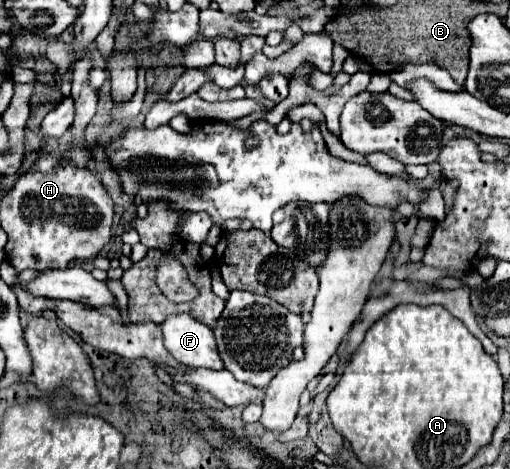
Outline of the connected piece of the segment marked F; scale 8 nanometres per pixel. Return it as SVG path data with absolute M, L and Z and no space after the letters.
M181 313L161 323L165 349L183 365L223 369L213 331L195 317Z

